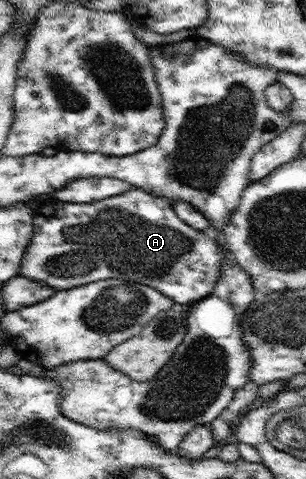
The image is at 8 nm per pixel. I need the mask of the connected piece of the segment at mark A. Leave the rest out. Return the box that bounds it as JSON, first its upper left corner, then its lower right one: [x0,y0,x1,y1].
[19,187,225,304]

